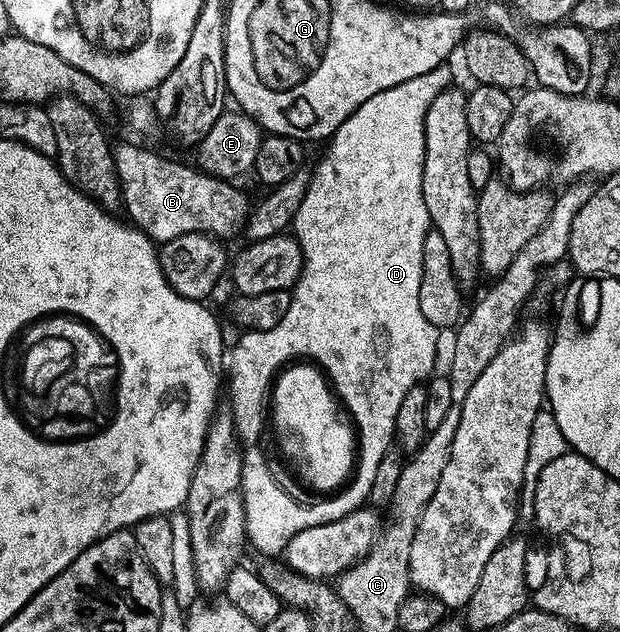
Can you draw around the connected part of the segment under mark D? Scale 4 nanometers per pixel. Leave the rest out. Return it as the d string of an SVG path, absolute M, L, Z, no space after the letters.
M444 65L429 73L421 73L421 77L413 77L401 85L378 91L336 129L326 144L328 147L323 160L311 171L305 201L301 201L301 209L297 209L295 214L293 234L303 254L303 268L291 291L289 309L285 317L281 317L281 321L273 325L273 329L240 334L243 336L236 341L235 348L232 351L230 348L229 406L235 414L235 427L239 430L239 441L243 445L243 504L247 518L247 536L250 546L264 551L264 556L278 556L297 533L322 523L337 521L351 511L360 510L368 502L367 494L373 485L373 477L377 474L377 465L381 465L381 457L385 457L385 453L392 446L397 409L401 409L405 393L420 386L436 370L435 354L439 351L441 331L440 328L429 325L429 321L425 321L419 300L425 237L428 231L432 230L429 209L425 209L421 181L425 165L425 117L429 113L429 105L433 105L433 97L437 97L437 93L441 93L446 87L452 86L453 79L449 68L450 66Z

